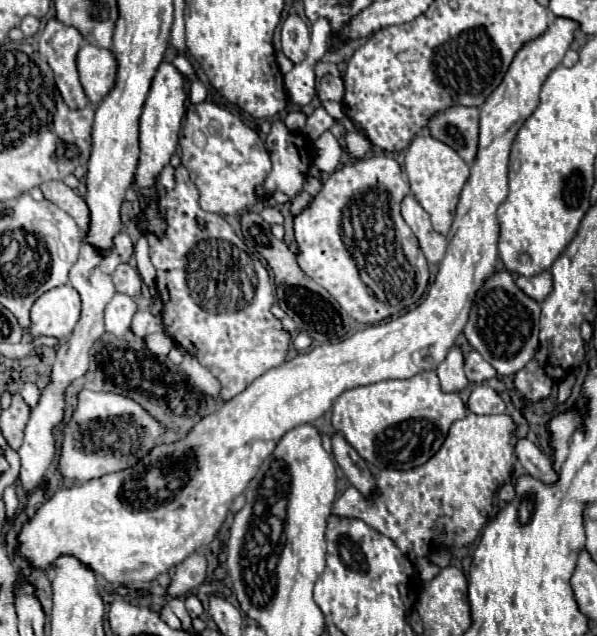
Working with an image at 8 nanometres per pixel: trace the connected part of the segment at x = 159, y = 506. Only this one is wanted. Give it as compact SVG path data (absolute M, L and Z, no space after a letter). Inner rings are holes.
M557 17L541 37L529 41L515 55L501 85L483 103L479 147L471 165L469 181L459 195L457 215L447 235L447 253L439 263L439 271L435 283L429 287L427 299L419 307L407 311L397 319L369 325L353 333L345 341L333 345L317 345L311 351L269 369L267 373L257 377L245 391L241 391L229 401L223 401L223 405L215 413L209 413L199 423L195 423L183 439L173 443L157 443L133 467L57 491L41 505L35 517L23 525L23 531L19 535L19 555L27 557L31 565L41 571L47 569L59 555L75 555L109 583L127 585L135 581L153 581L159 573L167 573L169 567L181 563L185 557L189 557L203 545L209 545L217 537L235 497L247 489L249 481L257 475L261 463L273 453L275 445L289 429L319 419L347 389L379 383L385 379L409 379L421 373L421 365L417 365L417 361L413 359L417 351L427 349L427 371L435 371L435 367L447 357L459 333L463 331L475 293L495 273L499 241L499 221L495 213L497 207L507 199L509 149L525 119L539 105L541 85L547 75L561 63L573 41L575 31L575 21Z

